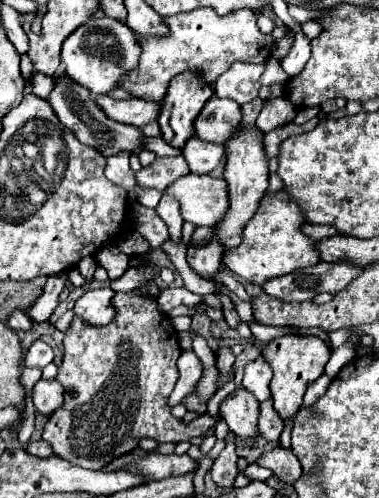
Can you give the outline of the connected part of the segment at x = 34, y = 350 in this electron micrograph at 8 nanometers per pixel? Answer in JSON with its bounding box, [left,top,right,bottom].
[25,340,53,368]

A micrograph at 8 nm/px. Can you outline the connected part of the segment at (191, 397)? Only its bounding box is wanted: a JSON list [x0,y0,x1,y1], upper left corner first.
[181,388,207,414]

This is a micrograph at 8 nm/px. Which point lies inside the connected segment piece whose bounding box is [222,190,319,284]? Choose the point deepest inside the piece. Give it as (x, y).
(273, 244)

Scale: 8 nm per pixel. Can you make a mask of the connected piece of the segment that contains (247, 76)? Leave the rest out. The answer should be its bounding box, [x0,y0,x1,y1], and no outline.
[215,64,265,106]

